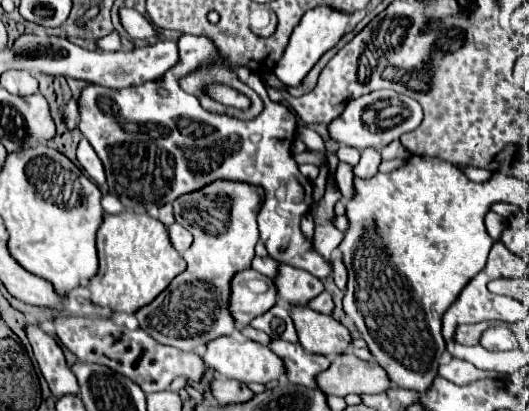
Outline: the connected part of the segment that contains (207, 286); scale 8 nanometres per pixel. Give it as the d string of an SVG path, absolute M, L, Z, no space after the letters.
M221 180L173 202L175 220L193 234L193 244L183 254L187 270L151 304L137 312L141 328L159 344L195 350L213 338L229 336L239 330L229 314L229 282L233 274L251 268L251 260L255 258L255 244L259 240L255 218L261 200L263 190L259 186Z

